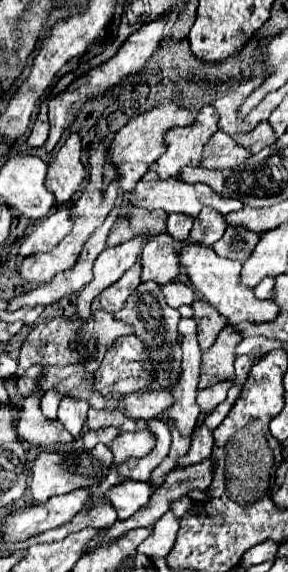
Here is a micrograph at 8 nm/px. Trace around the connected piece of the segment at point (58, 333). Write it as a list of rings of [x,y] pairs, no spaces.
[[[95,311],[89,319],[55,317],[51,321],[35,325],[29,331],[29,335],[23,341],[21,351],[19,351],[19,367],[29,369],[35,363],[39,363],[39,365],[57,365],[57,367],[65,367],[65,365],[71,365],[71,363],[87,363],[87,371],[97,371],[97,367],[103,361],[103,355],[105,355],[107,347],[117,337],[131,335],[131,333],[133,333],[133,329],[127,323],[117,321],[107,311]]]

